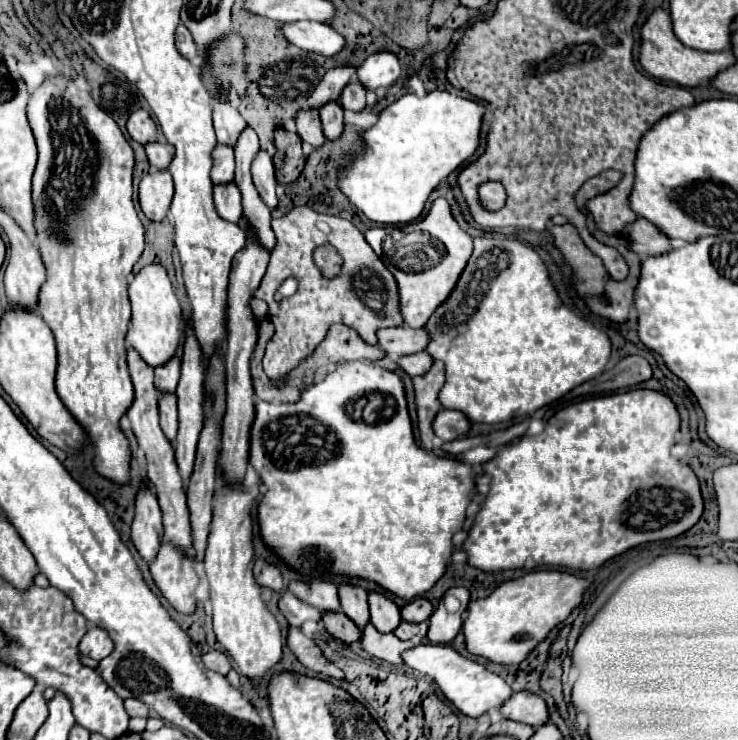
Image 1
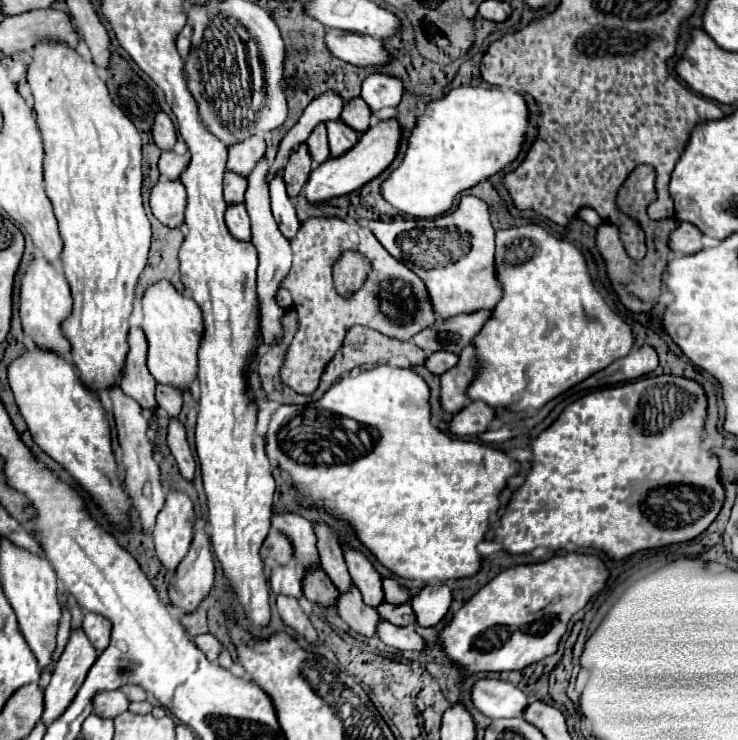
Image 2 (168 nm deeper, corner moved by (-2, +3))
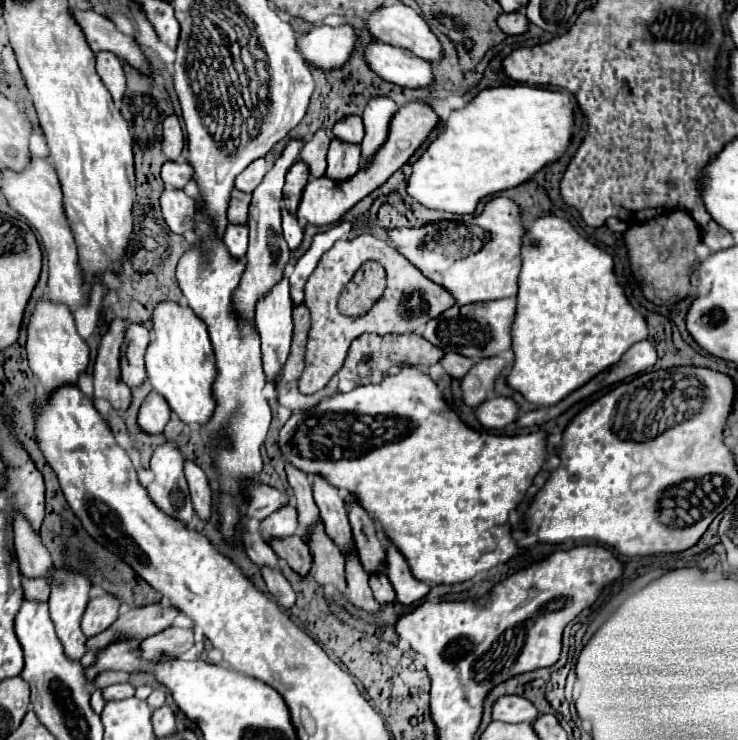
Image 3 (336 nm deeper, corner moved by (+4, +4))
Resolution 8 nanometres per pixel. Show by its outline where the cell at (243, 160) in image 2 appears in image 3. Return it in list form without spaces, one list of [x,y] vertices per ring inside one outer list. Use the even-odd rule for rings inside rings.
[[[259,158],[259,160],[255,160],[253,164],[249,164],[249,166],[237,176],[235,186],[237,186],[237,190],[251,194],[251,192],[257,188],[257,184],[261,182],[261,178],[265,178],[265,174],[267,174],[267,164],[265,164],[263,158]]]

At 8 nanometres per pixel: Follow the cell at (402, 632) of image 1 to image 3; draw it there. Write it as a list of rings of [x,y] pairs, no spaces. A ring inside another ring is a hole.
[[[373,572],[373,574],[369,576],[369,586],[371,586],[373,596],[375,596],[375,600],[377,600],[379,604],[387,604],[387,602],[393,602],[393,600],[395,600],[393,586],[391,586],[391,582],[389,582],[389,578],[387,578],[385,572],[379,572],[379,574]]]

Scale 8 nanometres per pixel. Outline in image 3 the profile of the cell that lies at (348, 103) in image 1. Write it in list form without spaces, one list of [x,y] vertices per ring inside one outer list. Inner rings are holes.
[[[347,116],[345,120],[337,122],[333,128],[333,138],[347,142],[347,144],[361,144],[361,138],[363,138],[361,116]]]

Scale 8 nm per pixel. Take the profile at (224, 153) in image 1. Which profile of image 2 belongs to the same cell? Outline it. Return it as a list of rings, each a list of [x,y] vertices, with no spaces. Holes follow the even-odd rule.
[[[225,171],[223,189],[225,189],[225,201],[227,203],[243,203],[243,193],[247,189],[247,179],[235,175],[233,171]]]

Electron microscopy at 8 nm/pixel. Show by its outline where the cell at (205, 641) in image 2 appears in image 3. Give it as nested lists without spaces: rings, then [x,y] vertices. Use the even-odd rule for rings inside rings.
[[[165,628],[161,634],[153,634],[139,642],[139,654],[145,660],[155,660],[157,656],[179,658],[193,646],[193,630]]]

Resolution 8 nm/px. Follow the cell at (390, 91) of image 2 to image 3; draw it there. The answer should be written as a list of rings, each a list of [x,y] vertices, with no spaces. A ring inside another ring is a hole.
[[[385,96],[369,100],[363,112],[363,124],[365,124],[365,138],[361,142],[363,164],[369,164],[373,154],[385,144],[385,138],[389,136],[389,122],[397,110],[399,106]]]

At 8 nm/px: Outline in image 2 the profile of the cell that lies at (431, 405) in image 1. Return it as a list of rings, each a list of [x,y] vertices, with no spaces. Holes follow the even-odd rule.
[[[465,347],[459,353],[459,363],[441,375],[439,403],[445,413],[457,413],[467,405],[465,389],[473,381],[473,347]]]

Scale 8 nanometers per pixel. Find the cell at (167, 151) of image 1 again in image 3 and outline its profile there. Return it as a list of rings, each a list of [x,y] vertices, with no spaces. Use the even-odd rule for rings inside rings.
[[[165,162],[161,170],[161,178],[167,190],[185,188],[193,180],[193,168],[187,162]]]

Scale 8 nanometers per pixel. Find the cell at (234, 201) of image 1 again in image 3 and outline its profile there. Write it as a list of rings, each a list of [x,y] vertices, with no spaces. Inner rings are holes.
[[[229,224],[227,230],[225,230],[225,236],[223,236],[223,242],[229,250],[229,254],[237,260],[245,258],[245,252],[247,252],[247,226],[235,226],[235,224]]]

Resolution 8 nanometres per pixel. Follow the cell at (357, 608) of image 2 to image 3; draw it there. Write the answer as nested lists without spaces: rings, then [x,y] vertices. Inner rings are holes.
[[[321,522],[309,528],[307,544],[311,548],[313,566],[311,574],[321,586],[333,586],[339,592],[345,592],[345,558],[337,544],[325,534]]]

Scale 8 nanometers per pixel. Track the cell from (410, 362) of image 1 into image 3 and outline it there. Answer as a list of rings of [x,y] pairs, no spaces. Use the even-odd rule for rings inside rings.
[[[445,354],[441,360],[441,366],[447,370],[449,376],[453,378],[463,378],[467,374],[467,370],[471,370],[475,360],[459,356],[459,354]]]

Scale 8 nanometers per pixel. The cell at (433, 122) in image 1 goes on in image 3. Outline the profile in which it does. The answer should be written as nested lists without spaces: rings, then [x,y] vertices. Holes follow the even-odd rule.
[[[525,84],[487,88],[441,124],[439,138],[413,164],[407,194],[419,204],[453,214],[471,214],[477,204],[529,182],[545,166],[559,162],[575,134],[573,94]]]

